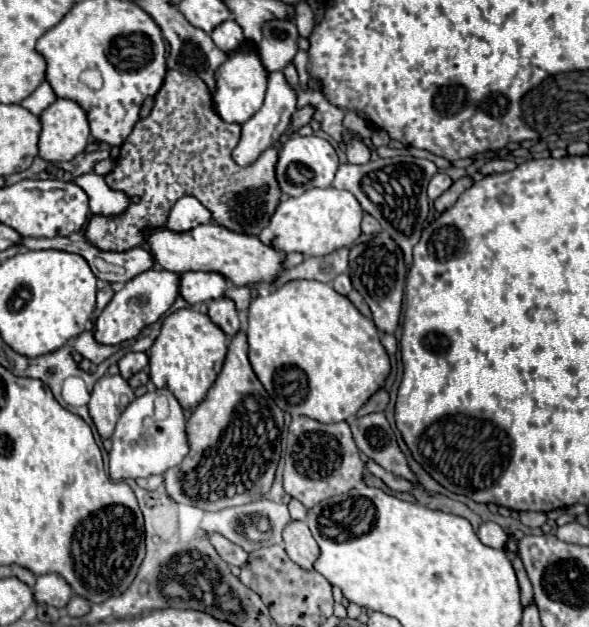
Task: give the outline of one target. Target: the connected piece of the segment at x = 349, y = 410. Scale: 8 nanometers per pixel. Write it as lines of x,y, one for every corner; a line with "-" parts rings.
315,280
287,282
267,296
257,296
249,306
247,338
251,366
275,404
283,412
293,414
295,410
297,414
323,424
335,424
355,416
357,410
383,388
391,372
389,356
373,320
367,320
349,298
337,294
331,284

